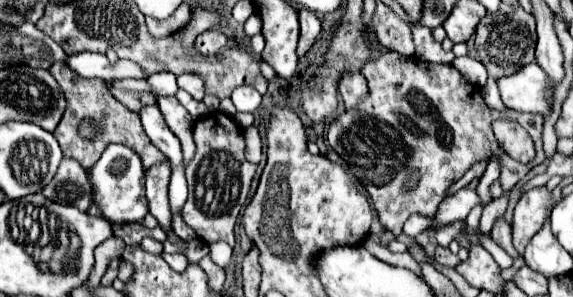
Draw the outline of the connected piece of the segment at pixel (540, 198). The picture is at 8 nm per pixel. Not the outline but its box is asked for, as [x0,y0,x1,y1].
[512,187,550,255]

